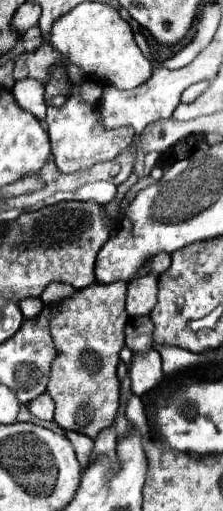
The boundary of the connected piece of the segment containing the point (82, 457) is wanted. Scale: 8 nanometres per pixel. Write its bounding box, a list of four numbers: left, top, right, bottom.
[65,431,93,465]

